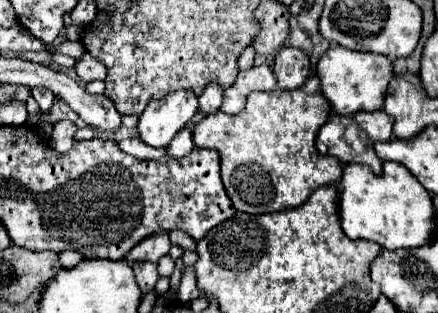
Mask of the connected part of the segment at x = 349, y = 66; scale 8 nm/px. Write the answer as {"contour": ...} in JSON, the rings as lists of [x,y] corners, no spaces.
{"contour":[[[342,46],[330,48],[316,66],[316,74],[320,78],[320,92],[330,100],[332,110],[340,116],[352,116],[354,112],[366,110],[376,112],[384,108],[384,96],[390,80],[394,78],[392,60],[372,52],[356,52],[346,50]]]}

